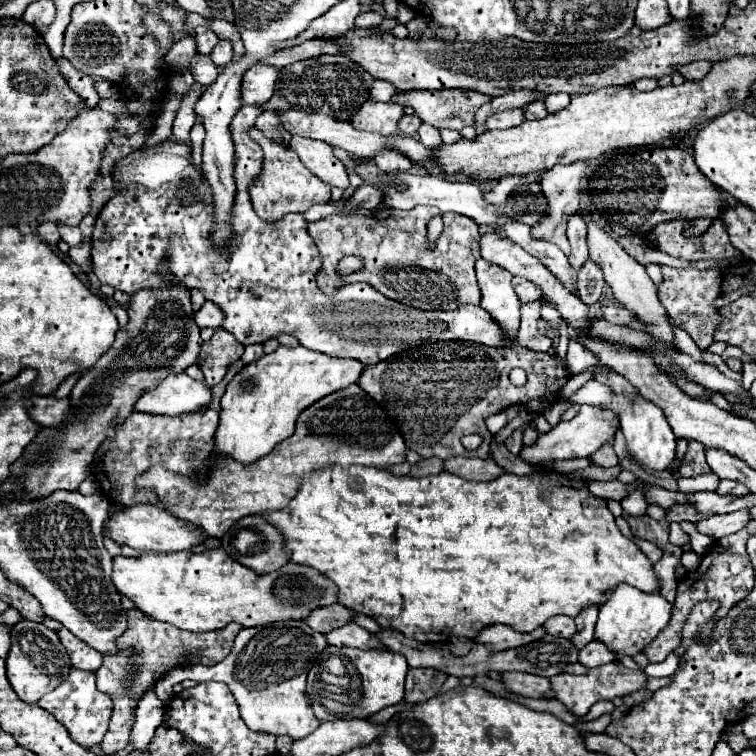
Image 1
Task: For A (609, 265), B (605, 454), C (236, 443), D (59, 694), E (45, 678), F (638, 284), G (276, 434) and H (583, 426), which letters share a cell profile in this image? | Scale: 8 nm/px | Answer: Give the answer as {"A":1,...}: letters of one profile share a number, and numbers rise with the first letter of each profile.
{"A":1,"B":2,"C":3,"D":4,"E":5,"F":1,"G":3,"H":6}

